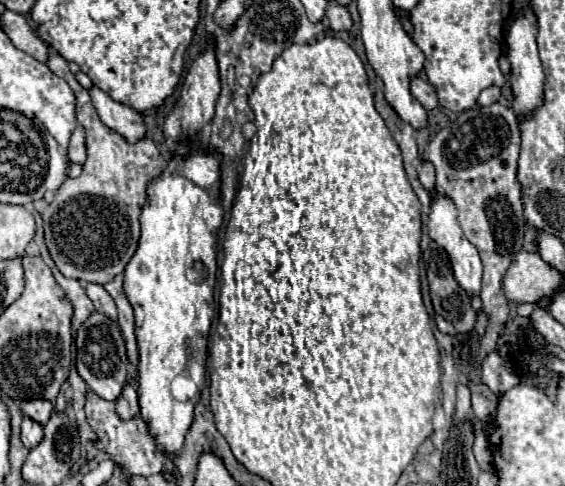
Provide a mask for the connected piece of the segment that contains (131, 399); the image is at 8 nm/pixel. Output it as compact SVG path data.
M130 373L130 383L128 387L124 387L120 399L116 401L116 413L120 415L120 419L128 421L132 417L138 417L138 411L140 411L140 405L138 405L138 393L134 389L134 381L136 381L136 375Z

